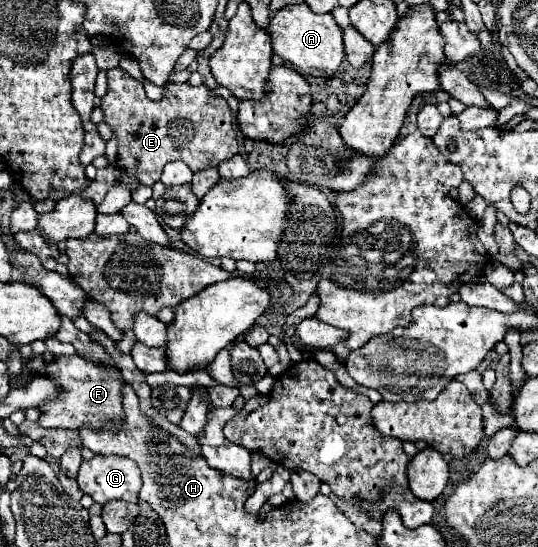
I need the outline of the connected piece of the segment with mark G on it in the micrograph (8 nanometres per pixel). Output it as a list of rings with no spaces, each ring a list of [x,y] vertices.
[[[95,455],[93,459],[81,463],[77,483],[79,489],[91,495],[99,505],[105,505],[113,499],[137,503],[141,471],[137,469],[135,461],[129,461],[127,457]]]

